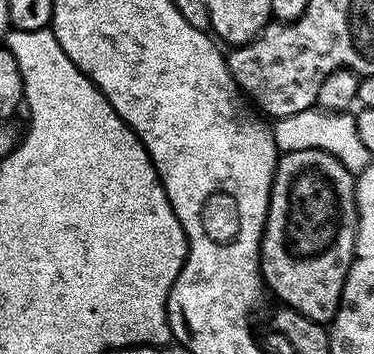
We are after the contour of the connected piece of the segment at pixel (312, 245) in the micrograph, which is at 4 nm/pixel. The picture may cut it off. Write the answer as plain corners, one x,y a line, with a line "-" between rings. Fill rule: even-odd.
310,148
286,152
277,158
264,236
260,242
260,274
267,290
271,294
273,291
283,306
291,307
316,323
331,324
354,257
357,233
356,175
346,169
338,157

